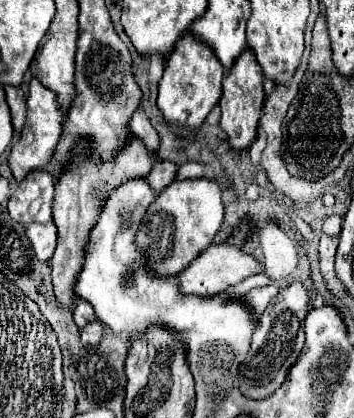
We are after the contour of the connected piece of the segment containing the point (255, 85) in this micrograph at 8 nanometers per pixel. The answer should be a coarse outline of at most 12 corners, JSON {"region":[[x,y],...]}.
{"region":[[251,50],[223,78],[221,128],[237,152],[255,142],[263,74]]}

